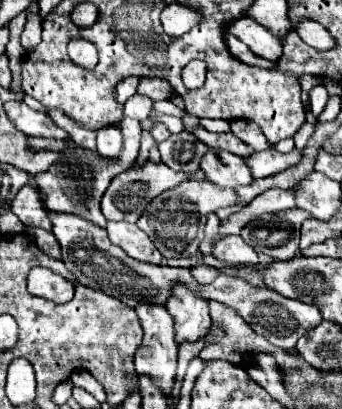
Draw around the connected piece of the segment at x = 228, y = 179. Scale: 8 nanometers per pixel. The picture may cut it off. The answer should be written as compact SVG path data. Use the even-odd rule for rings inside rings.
M208 150L202 156L200 170L206 174L208 182L222 188L238 188L252 182L252 174L246 162L240 156L224 150Z

